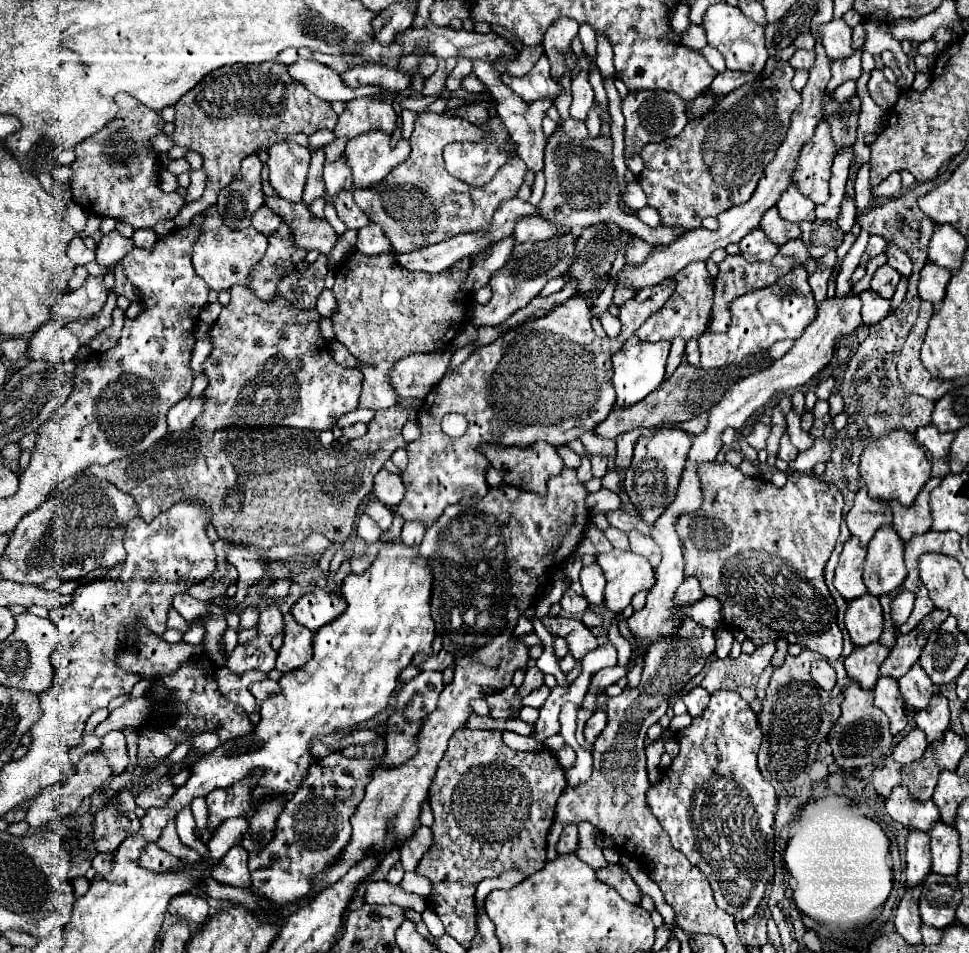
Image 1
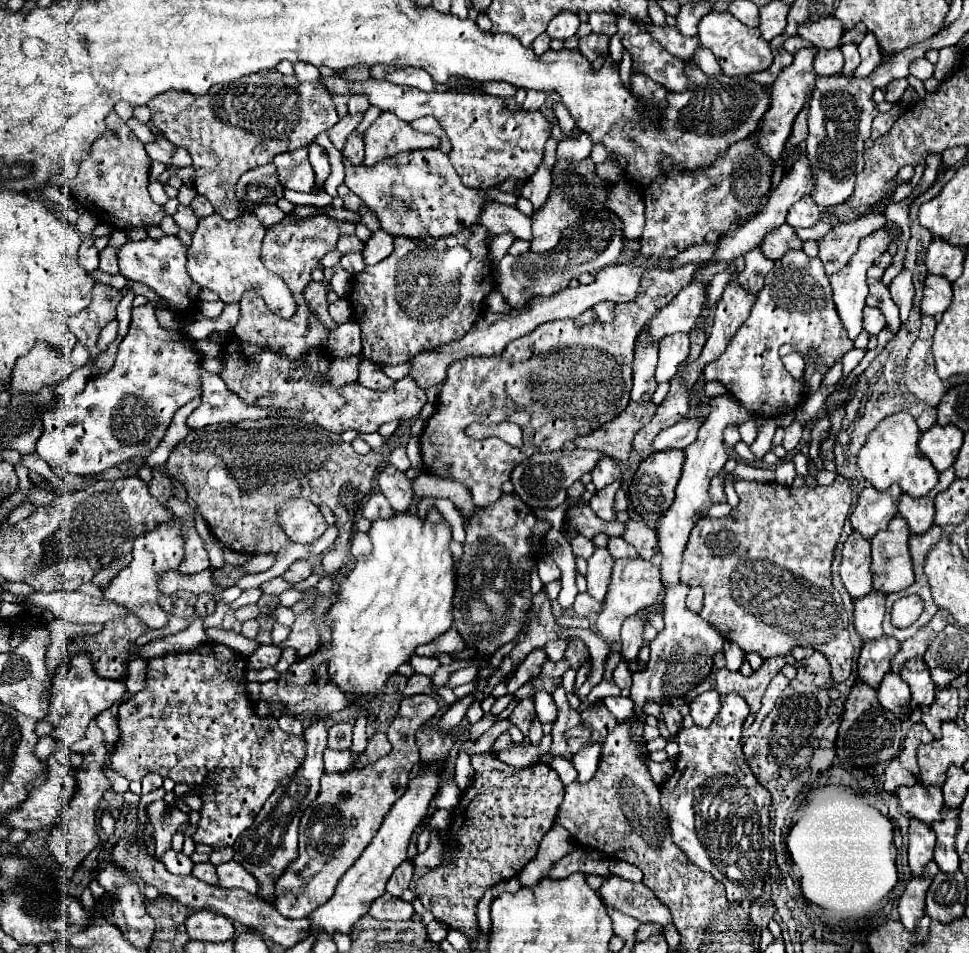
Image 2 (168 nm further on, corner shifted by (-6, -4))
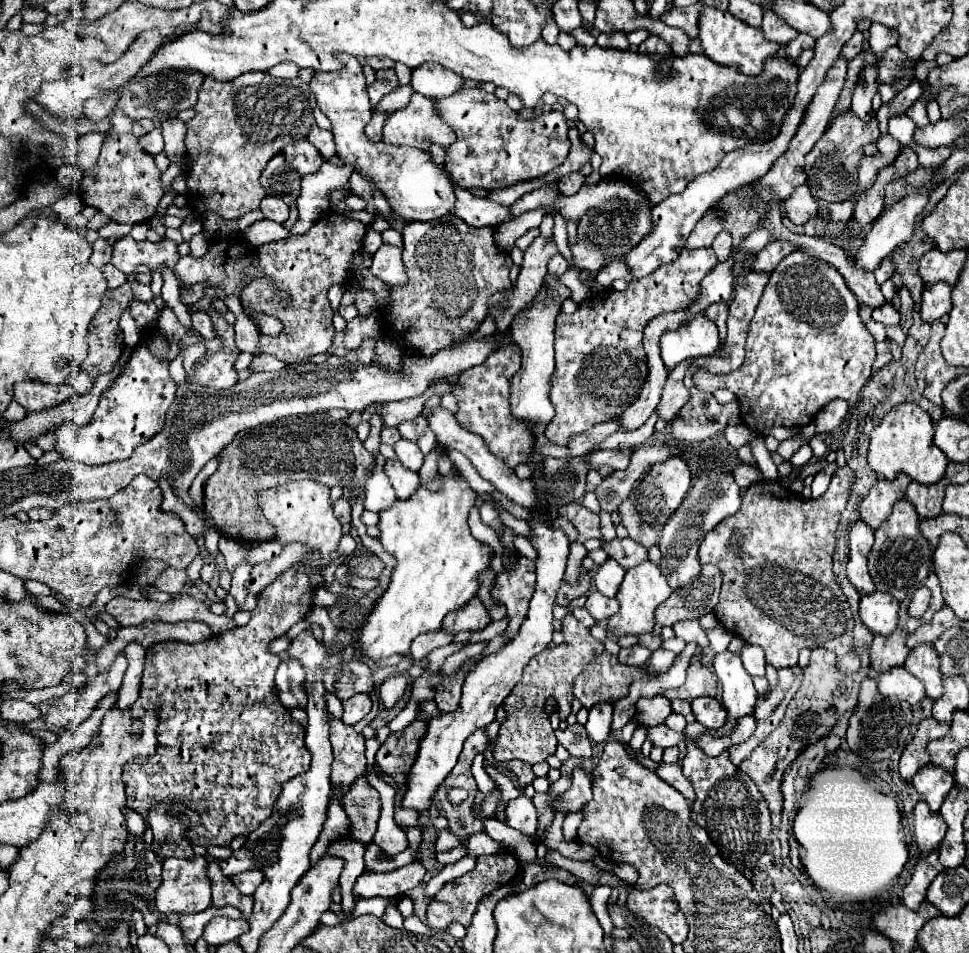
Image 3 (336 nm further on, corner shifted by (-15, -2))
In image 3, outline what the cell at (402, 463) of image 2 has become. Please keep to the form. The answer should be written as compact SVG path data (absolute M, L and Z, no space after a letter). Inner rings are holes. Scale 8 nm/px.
M401 439L397 441L397 445L393 447L395 453L397 453L397 459L403 463L403 467L407 467L409 471L419 471L421 465L423 465L423 453L419 451L419 447L407 439Z

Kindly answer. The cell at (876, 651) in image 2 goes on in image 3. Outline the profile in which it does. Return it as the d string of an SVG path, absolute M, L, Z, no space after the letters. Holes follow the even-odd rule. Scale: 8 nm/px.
M895 629L891 635L883 637L883 635L875 635L873 645L871 645L871 667L881 673L883 669L891 669L897 665L903 665L909 651L905 645L907 633L903 633L903 629Z

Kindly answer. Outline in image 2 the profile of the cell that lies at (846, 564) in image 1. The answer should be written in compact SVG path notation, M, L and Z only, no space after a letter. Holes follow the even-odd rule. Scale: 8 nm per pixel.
M854 531L842 549L842 563L838 567L842 583L852 599L860 599L872 591L870 575L870 541Z

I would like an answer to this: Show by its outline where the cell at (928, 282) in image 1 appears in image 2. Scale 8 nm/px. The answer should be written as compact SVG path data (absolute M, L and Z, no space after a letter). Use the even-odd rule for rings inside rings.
M928 275L924 281L924 299L922 299L922 315L940 317L952 301L952 285L948 279L938 275Z

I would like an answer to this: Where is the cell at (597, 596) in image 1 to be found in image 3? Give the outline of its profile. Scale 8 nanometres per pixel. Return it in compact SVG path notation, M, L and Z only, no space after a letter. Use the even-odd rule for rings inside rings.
M607 559L595 573L595 587L607 597L615 597L623 581L623 575L625 575L625 569L613 559Z

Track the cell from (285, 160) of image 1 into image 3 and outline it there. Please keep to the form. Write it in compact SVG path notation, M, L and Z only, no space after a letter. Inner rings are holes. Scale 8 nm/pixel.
M299 139L297 143L287 145L283 149L283 153L285 153L285 159L291 165L291 169L299 171L299 175L315 173L323 165L321 153L307 139Z

